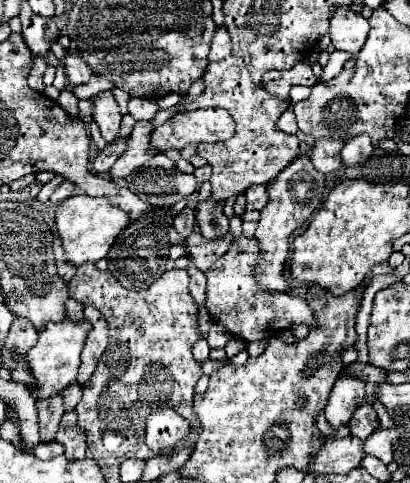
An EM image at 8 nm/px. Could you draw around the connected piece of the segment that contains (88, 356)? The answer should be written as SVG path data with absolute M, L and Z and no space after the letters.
M84 307L84 319L92 325L92 329L88 331L88 339L82 349L82 363L78 369L80 385L84 385L86 379L92 377L96 363L108 345L108 327L106 327L104 315L100 311L96 311L94 307Z

